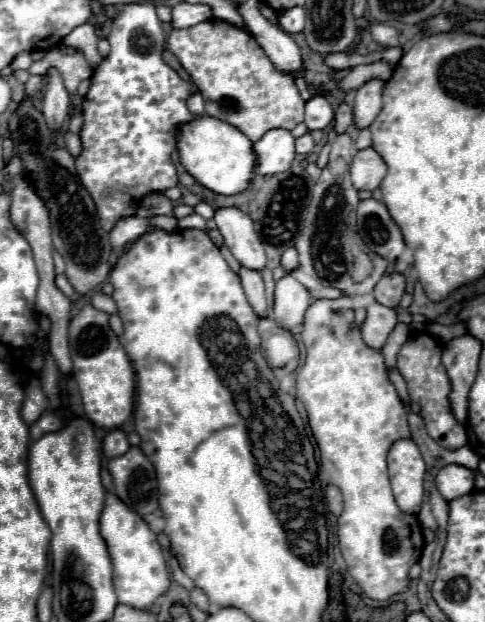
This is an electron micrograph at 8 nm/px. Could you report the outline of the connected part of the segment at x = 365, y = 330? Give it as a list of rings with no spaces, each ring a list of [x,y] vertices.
[[[372,302],[366,308],[366,320],[360,326],[360,332],[362,332],[364,342],[370,348],[380,350],[384,346],[388,334],[392,332],[392,328],[396,326],[396,322],[398,320],[396,320],[394,308],[388,308],[388,306],[382,306],[378,302]]]

